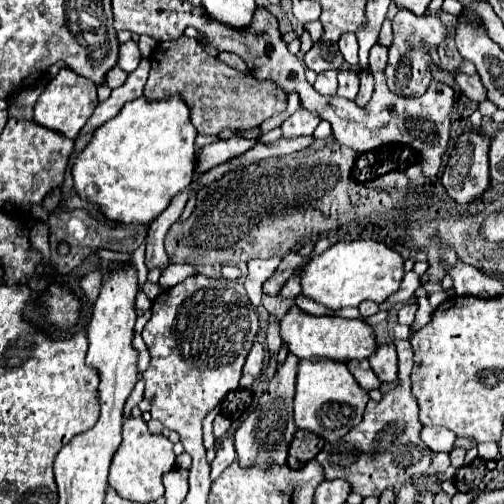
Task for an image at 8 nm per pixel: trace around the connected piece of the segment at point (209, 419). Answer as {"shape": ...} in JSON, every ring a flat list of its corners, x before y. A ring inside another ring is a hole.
{"shape":[[217,406,203,420,203,444,206,450,215,448,216,439,213,434,213,420,219,412,220,406]]}

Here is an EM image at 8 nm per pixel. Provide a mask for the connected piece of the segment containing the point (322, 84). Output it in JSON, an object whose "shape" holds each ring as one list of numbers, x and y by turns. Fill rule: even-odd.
{"shape":[[326,70,322,74,318,74,316,82,314,82,314,88,320,92,320,94,336,94,336,70]]}

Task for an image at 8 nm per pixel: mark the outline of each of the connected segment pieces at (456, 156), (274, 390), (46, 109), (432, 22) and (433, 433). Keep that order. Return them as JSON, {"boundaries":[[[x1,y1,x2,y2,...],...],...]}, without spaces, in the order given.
{"boundaries":[[[468,132,462,134,450,154,450,160,442,174,442,184,448,192,448,196,458,204,468,204,484,196,484,192,490,188,490,176,488,176,488,148,490,138,482,132]],[[288,354,284,364,278,366,274,378,268,382,268,388,264,390,264,394,262,394,258,406,254,408,254,412,248,414,248,418,236,430,236,434,234,434,234,438,236,438,236,454,238,454,238,462,242,466,260,464,260,466,266,468,272,462,286,464,288,446,290,446,290,440,292,440,292,436,296,432,294,416,292,416,292,400,294,400,294,392,296,392,298,362,300,360,296,356]],[[62,68,58,72,58,76,52,78,46,84,44,92,38,96,38,100,34,104,34,122,74,140,78,136,78,132,82,130,82,126,86,124,86,120,90,118,90,114,94,112,96,104,98,104,98,98,96,98,94,82,74,74,70,68]],[[398,10,394,22,394,44,388,52,388,66,386,66,386,84,388,88,406,98,406,96,422,96,422,92,426,92,432,74,430,74,430,56,428,56,428,44,438,46,444,38,446,38,446,28,444,24,436,18,436,16,416,16,408,10]],[[422,428,422,440,432,452,450,452,456,436,446,428]]]}

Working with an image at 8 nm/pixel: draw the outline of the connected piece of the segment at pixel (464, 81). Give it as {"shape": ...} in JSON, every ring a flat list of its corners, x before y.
{"shape":[[454,76,454,82,460,86,462,94,466,94,474,102,486,100,486,88,480,82,480,76]]}

